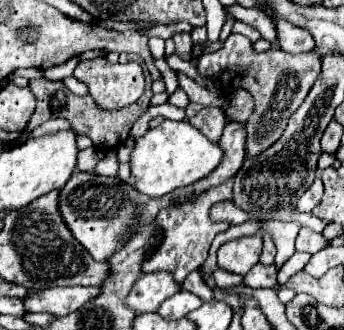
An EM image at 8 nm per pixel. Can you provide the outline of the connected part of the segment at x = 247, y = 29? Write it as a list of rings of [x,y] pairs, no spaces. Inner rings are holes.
[[[236,21],[234,23],[232,33],[240,33],[248,37],[252,42],[255,42],[261,38],[260,33],[255,28],[240,21]]]

